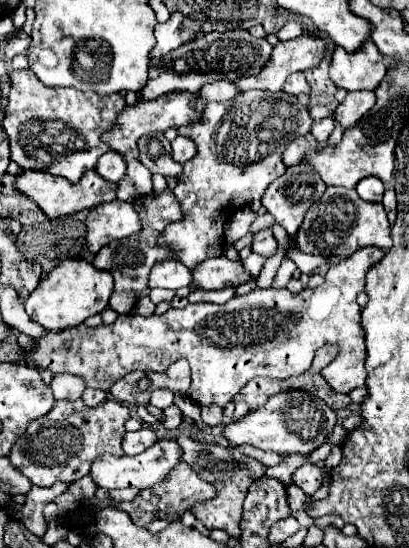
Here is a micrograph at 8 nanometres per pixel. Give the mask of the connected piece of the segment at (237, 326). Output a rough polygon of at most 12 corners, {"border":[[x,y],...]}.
{"border":[[381,248],[323,286],[45,332],[29,354],[109,390],[191,364],[189,398],[225,406],[251,378],[365,386],[357,294]]}

